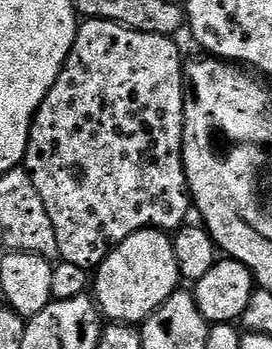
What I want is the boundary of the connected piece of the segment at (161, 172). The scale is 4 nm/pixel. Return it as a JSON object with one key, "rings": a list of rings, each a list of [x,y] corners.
{"rings":[[[87,18],[78,27],[78,35],[74,37],[72,52],[68,60],[62,65],[60,76],[56,76],[56,84],[44,96],[40,108],[34,117],[34,123],[28,136],[26,161],[24,167],[32,178],[36,192],[46,209],[48,217],[56,232],[56,243],[59,245],[58,257],[63,262],[71,262],[77,266],[97,268],[107,258],[114,247],[119,246],[128,236],[141,230],[156,229],[173,232],[187,221],[192,214],[190,189],[186,183],[184,160],[182,159],[182,132],[184,130],[184,87],[182,71],[184,57],[178,51],[173,37],[149,34],[136,31],[132,27],[122,26],[120,23],[110,22],[107,19]]]}

